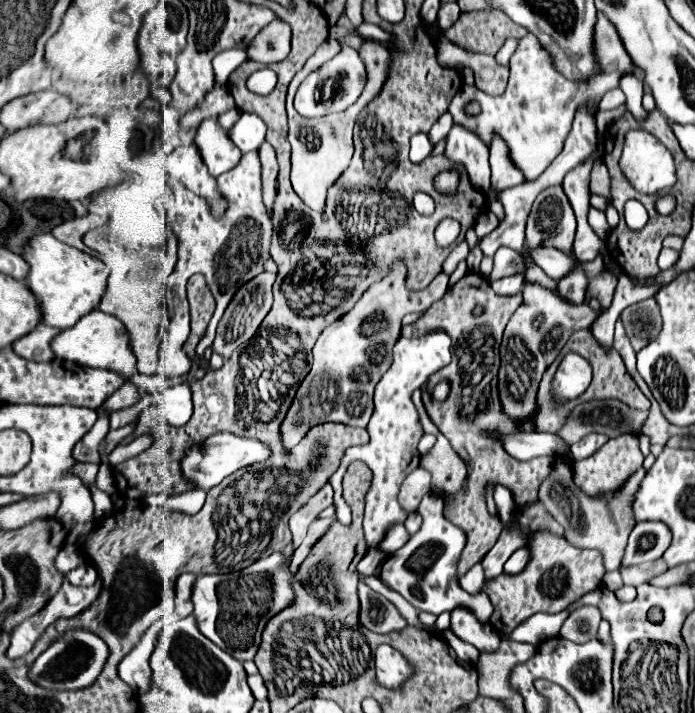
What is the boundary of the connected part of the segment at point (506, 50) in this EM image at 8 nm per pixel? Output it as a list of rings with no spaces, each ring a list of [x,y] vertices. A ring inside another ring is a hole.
[[[512,39],[504,43],[504,47],[496,53],[498,65],[508,65],[508,59],[510,59],[510,55],[512,55],[512,49],[516,49],[516,43],[518,43],[518,41],[512,41]]]

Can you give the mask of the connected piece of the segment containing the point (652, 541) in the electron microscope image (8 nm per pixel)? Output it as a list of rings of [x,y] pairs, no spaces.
[[[640,521],[630,533],[630,541],[624,555],[624,565],[638,565],[644,561],[656,561],[670,547],[672,533],[668,525],[660,521]]]

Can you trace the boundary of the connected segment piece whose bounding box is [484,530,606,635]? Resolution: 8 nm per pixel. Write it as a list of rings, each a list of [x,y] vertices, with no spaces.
[[[547,530],[536,532],[531,538],[532,558],[520,575],[502,573],[502,575],[498,575],[494,579],[484,581],[484,593],[490,597],[490,601],[494,605],[494,613],[490,617],[490,623],[492,623],[494,629],[498,629],[500,633],[506,633],[506,635],[512,633],[524,619],[528,619],[530,615],[534,615],[538,611],[544,611],[544,613],[560,613],[560,611],[564,611],[570,603],[578,601],[588,591],[594,591],[596,587],[600,587],[602,577],[606,573],[604,565],[602,565],[600,551],[582,551],[582,549],[570,545],[564,537],[557,537]]]

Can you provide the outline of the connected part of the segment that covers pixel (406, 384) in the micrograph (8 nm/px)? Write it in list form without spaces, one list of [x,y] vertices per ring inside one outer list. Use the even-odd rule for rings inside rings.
[[[434,331],[418,339],[400,339],[394,345],[394,361],[390,369],[384,373],[384,377],[376,385],[374,393],[374,415],[368,423],[370,443],[360,447],[348,447],[344,453],[344,459],[338,467],[338,471],[330,477],[330,485],[334,487],[334,505],[336,505],[336,517],[342,525],[350,525],[350,505],[342,497],[342,477],[352,461],[364,461],[372,473],[372,487],[366,495],[366,511],[364,511],[364,535],[366,543],[372,549],[378,549],[384,541],[388,529],[396,523],[404,523],[408,513],[400,507],[396,495],[402,485],[402,481],[418,467],[420,453],[418,453],[418,441],[424,435],[418,411],[412,403],[412,391],[422,387],[432,373],[446,367],[450,361],[450,337],[444,331]]]

